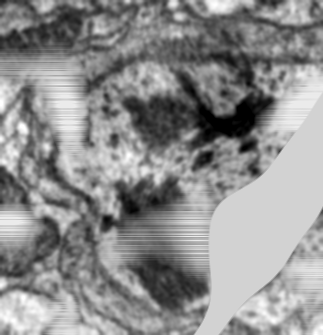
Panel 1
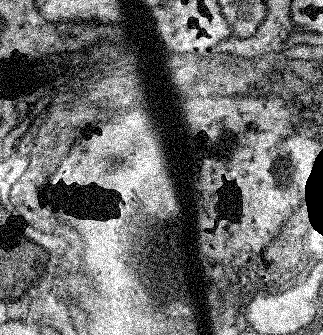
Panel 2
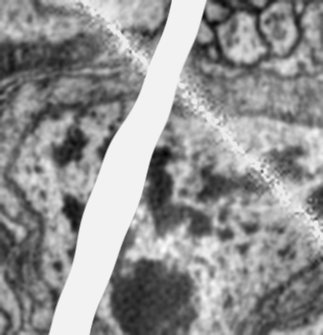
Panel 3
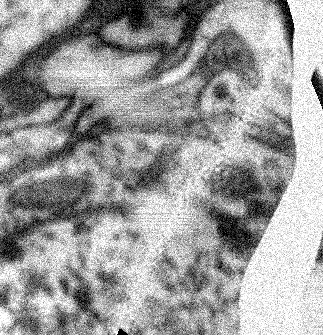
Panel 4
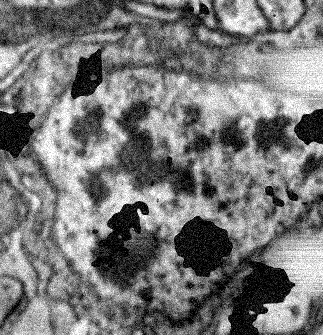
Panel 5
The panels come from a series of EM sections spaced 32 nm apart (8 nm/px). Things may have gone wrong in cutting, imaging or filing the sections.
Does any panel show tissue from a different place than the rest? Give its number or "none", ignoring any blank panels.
4

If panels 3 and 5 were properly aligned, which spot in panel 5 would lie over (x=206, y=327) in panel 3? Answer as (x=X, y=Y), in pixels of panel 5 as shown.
(x=184, y=283)

